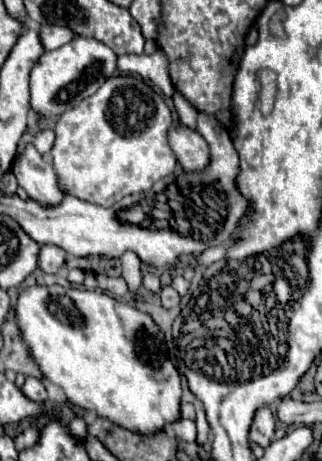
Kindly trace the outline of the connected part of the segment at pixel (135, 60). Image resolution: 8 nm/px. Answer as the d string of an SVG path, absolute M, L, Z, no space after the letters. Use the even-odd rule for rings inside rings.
M158 49L154 55L122 55L118 57L118 69L124 73L136 73L144 79L150 79L156 87L162 89L164 95L172 95L174 87L168 75L166 55Z

